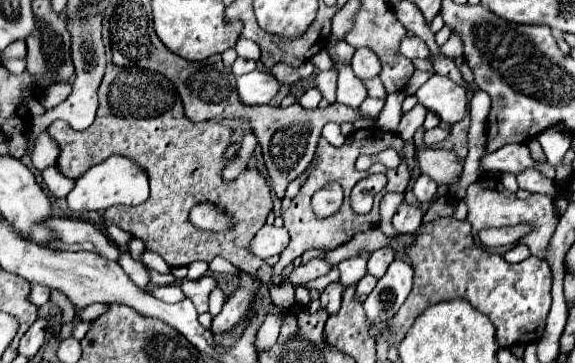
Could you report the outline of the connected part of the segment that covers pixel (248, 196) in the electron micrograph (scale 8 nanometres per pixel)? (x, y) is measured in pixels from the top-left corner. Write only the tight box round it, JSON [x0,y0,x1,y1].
[47,64,295,309]

